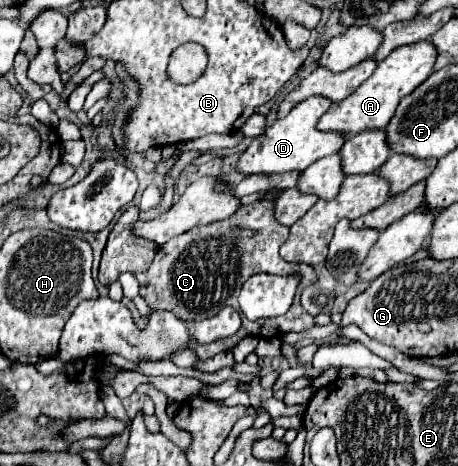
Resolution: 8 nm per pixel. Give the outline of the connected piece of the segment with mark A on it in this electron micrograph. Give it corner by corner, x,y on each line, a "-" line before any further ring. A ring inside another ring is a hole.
423,40
423,42
417,42
417,44
409,44
409,46
401,46
401,48
393,50
385,60
381,60
377,64
375,72
351,96
347,96
345,100
333,104
321,116
317,128
319,130
335,130
335,132
341,132
341,134
357,134
361,130
373,130
373,128
381,128
383,130
383,128
387,128
389,120
393,118
393,112
395,112
397,104
401,102
401,98
409,96
419,84
423,84
423,80
427,80
435,72
435,68
433,68
435,60
437,60
437,48
433,48
433,44
429,44
429,40

